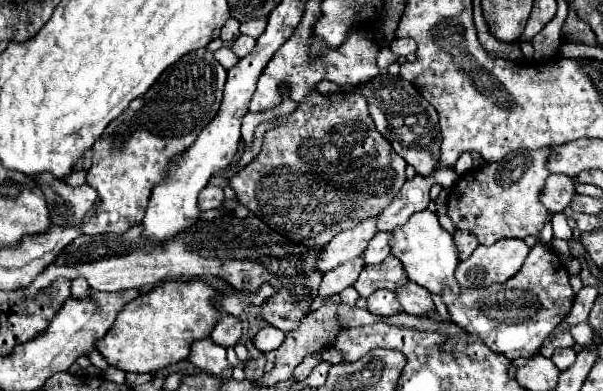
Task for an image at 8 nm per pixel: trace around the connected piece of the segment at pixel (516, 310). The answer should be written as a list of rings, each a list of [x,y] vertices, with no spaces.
[[[539,239],[529,251],[521,271],[505,283],[495,283],[483,289],[461,287],[459,297],[455,297],[455,293],[443,293],[443,303],[447,305],[453,323],[475,337],[483,337],[491,351],[515,361],[539,353],[543,339],[569,315],[573,289],[559,255]]]

